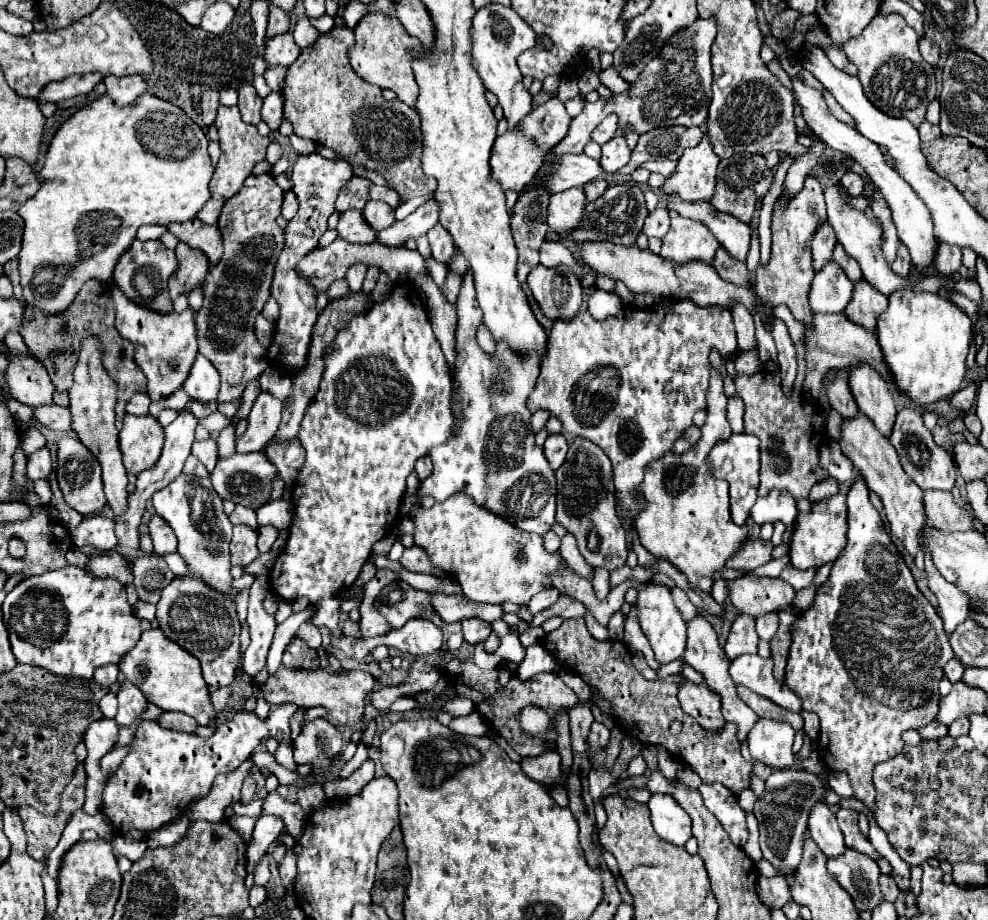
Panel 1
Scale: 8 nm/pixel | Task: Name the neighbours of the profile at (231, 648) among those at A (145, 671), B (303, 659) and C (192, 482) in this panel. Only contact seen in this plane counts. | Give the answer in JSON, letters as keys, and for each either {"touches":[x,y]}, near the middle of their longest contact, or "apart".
{"A":{"touches":[187,652]},"B":"apart","C":{"touches":[210,586]}}

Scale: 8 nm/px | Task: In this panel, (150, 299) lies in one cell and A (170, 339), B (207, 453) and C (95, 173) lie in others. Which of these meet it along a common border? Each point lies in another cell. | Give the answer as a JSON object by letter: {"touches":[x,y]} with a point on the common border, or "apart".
{"A":{"touches":[139,303]},"B":"apart","C":{"touches":[118,258]}}

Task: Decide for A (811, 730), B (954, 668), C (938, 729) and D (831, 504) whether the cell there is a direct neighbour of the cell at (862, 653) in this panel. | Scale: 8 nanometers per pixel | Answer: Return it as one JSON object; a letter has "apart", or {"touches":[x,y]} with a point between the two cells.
{"A":{"touches":[819,720]},"B":{"touches":[945,663]},"C":{"touches":[926,724]},"D":{"touches":[846,530]}}

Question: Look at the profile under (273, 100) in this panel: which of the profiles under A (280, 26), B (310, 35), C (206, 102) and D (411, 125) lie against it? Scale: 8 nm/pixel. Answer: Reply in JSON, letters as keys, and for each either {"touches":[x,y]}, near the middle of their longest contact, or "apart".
{"A":"apart","B":"apart","C":"apart","D":{"touches":[283,104]}}

